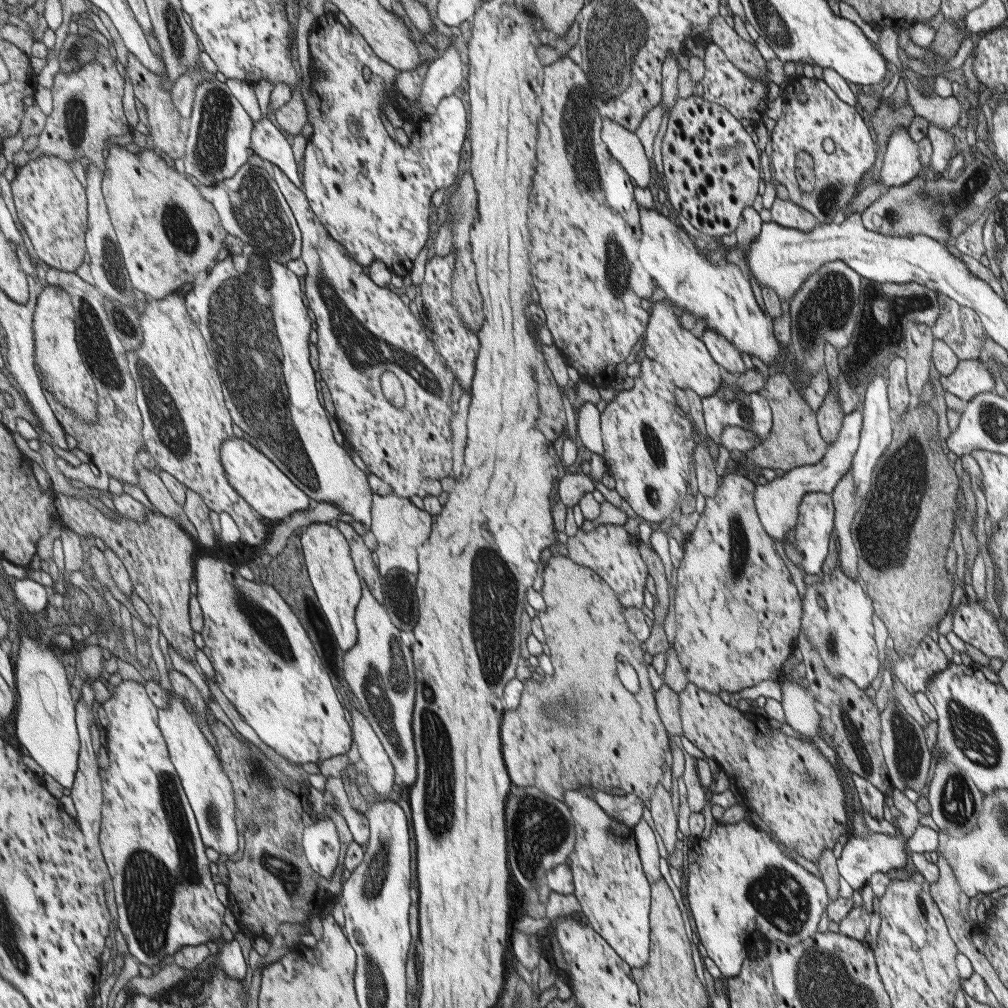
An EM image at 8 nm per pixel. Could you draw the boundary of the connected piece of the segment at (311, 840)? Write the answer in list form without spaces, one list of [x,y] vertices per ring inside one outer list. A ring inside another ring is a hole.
[[[322,816],[317,824],[305,827],[303,833],[304,853],[313,870],[325,879],[331,878],[341,856],[341,842],[335,822]]]

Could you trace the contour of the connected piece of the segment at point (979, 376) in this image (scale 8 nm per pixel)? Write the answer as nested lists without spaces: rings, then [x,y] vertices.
[[[980,357],[959,360],[955,370],[947,376],[939,375],[939,386],[961,400],[971,400],[976,394],[993,390],[993,379]]]

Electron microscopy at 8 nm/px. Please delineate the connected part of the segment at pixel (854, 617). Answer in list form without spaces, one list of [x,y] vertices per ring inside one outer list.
[[[840,567],[819,576],[821,584],[807,584],[802,602],[805,610],[801,618],[801,632],[816,648],[825,667],[835,678],[845,676],[857,688],[865,689],[879,670],[871,626],[871,600],[863,594],[858,580],[847,578]]]

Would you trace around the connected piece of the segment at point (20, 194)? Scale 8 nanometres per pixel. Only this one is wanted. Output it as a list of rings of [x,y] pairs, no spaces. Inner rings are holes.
[[[51,155],[39,156],[17,168],[17,175],[10,183],[20,222],[40,261],[61,271],[79,270],[87,256],[89,200],[69,161]]]

